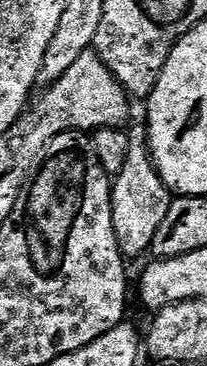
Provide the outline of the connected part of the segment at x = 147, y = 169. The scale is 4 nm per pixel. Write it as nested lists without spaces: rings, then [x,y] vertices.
[[[131,122],[128,134],[128,149],[124,165],[117,175],[113,176],[110,196],[112,197],[112,229],[116,233],[118,248],[127,260],[133,261],[150,251],[152,241],[160,230],[160,224],[163,223],[164,217],[168,217],[172,193],[164,185],[150,156],[150,142],[145,122]]]

